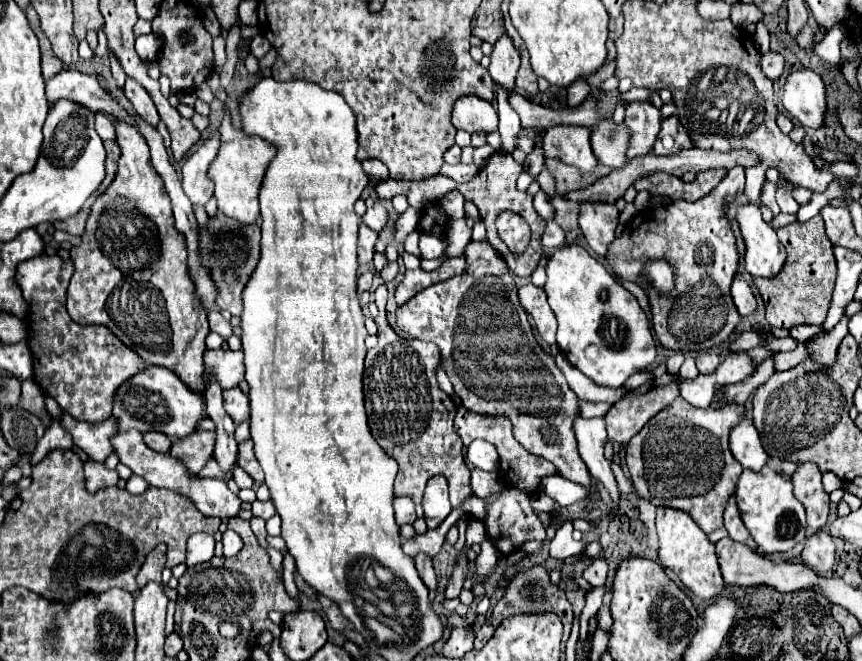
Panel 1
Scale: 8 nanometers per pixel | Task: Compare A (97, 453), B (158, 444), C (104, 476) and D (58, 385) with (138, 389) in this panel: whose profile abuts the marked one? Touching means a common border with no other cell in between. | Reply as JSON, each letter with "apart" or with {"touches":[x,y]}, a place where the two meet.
{"A":{"touches":[114,423]},"B":{"touches":[159,432]},"C":"apart","D":{"touches":[119,386]}}

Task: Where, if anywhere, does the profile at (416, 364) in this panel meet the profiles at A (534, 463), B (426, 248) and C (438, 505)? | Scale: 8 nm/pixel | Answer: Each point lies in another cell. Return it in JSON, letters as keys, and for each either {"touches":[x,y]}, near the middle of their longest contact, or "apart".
{"A":{"touches":[455,429]},"B":"apart","C":{"touches":[447,484]}}

